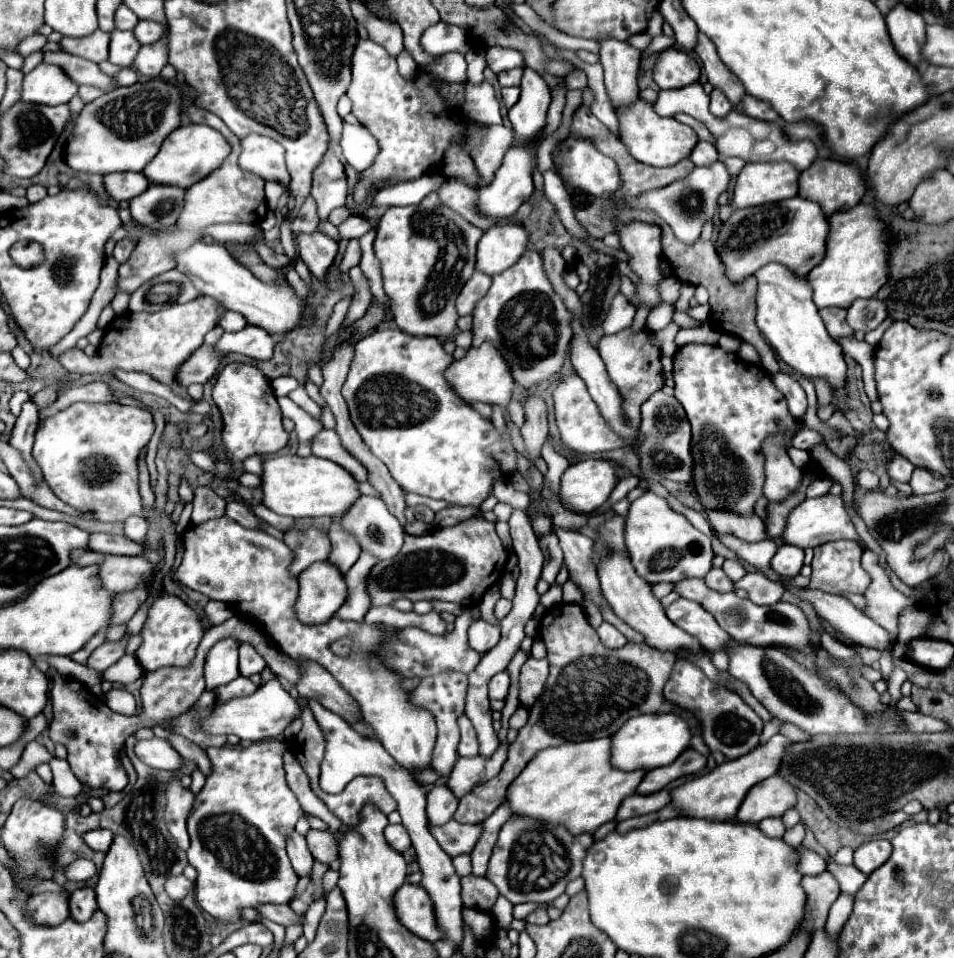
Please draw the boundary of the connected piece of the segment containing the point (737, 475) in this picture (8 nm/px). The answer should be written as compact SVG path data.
M683 345L673 357L673 377L675 377L675 397L683 405L687 419L693 427L693 485L701 501L709 509L727 509L735 513L751 513L755 501L763 495L763 455L761 441L781 429L793 425L793 417L787 411L785 397L771 383L769 373L763 367L739 359L735 353L727 353L717 345Z

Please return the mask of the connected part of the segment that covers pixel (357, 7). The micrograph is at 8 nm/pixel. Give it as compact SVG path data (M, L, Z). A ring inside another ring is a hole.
M351 1L351 13L353 13L355 21L367 29L369 39L373 39L381 47L385 47L385 51L389 51L391 57L399 57L399 53L403 51L403 33L397 23L385 23L375 17L371 19L369 11L363 9L363 5L357 1Z

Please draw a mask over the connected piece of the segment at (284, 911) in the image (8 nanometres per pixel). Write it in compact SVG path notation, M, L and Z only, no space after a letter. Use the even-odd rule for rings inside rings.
M287 903L285 905L261 905L257 907L257 911L265 917L265 919L271 919L283 927L289 927L289 925L303 925L305 923L305 917L295 913Z

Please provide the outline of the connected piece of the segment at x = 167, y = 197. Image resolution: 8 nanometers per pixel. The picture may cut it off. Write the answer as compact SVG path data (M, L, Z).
M151 183L141 195L129 201L133 219L147 229L171 227L183 209L183 189L173 185Z

